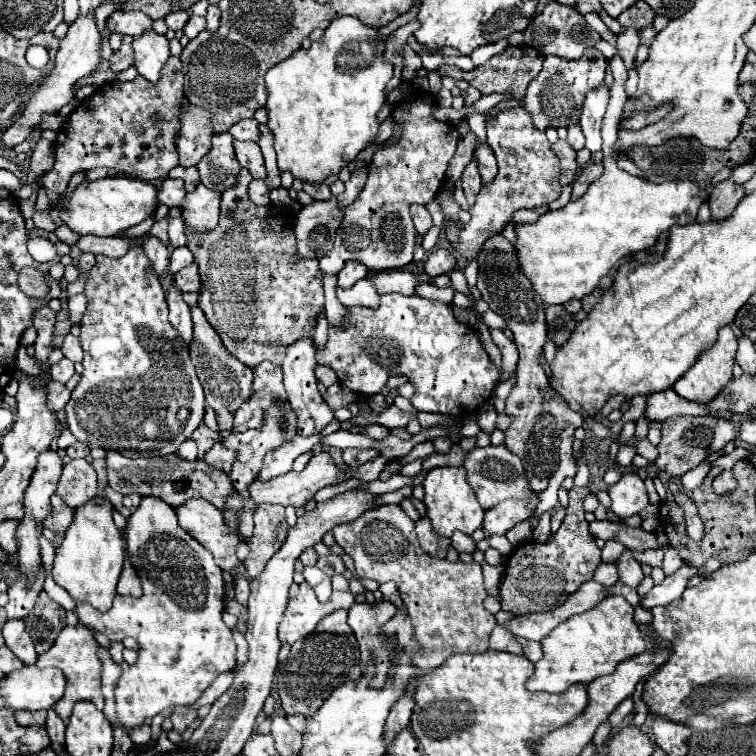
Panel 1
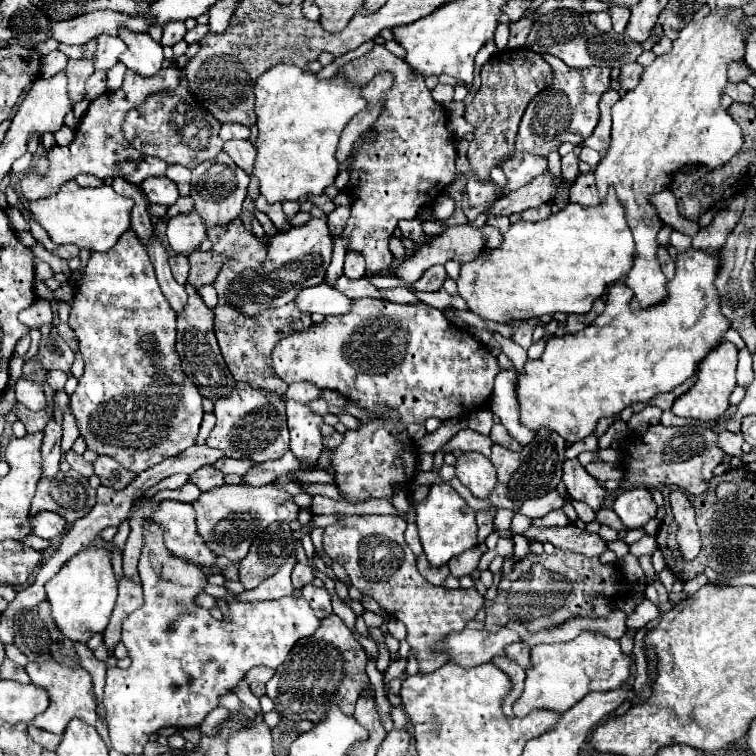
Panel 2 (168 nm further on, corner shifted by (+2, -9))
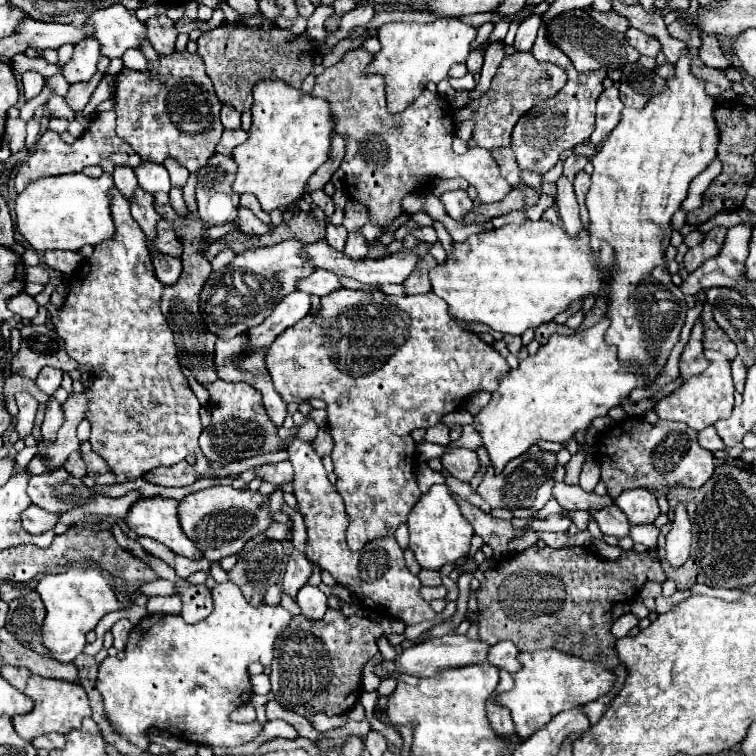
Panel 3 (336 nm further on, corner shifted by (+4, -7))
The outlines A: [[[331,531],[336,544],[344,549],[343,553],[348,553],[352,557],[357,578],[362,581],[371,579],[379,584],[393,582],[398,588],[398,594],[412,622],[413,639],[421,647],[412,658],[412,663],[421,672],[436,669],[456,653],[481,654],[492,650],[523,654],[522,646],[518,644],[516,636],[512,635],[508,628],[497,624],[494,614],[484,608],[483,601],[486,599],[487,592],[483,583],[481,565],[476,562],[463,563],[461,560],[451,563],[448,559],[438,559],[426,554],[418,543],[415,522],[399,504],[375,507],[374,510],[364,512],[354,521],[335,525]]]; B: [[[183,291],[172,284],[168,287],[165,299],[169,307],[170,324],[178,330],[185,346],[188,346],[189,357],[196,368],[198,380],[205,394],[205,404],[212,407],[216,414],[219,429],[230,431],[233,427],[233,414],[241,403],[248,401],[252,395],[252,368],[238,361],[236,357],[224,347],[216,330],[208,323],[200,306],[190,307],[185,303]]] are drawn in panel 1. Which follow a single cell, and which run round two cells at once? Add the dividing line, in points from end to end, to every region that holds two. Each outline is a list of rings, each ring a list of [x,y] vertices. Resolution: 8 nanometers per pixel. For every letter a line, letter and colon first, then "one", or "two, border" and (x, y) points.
A: two, border (497, 624), (489, 634), (489, 649)
B: two, border (191, 307), (189, 309), (192, 322), (190, 346)

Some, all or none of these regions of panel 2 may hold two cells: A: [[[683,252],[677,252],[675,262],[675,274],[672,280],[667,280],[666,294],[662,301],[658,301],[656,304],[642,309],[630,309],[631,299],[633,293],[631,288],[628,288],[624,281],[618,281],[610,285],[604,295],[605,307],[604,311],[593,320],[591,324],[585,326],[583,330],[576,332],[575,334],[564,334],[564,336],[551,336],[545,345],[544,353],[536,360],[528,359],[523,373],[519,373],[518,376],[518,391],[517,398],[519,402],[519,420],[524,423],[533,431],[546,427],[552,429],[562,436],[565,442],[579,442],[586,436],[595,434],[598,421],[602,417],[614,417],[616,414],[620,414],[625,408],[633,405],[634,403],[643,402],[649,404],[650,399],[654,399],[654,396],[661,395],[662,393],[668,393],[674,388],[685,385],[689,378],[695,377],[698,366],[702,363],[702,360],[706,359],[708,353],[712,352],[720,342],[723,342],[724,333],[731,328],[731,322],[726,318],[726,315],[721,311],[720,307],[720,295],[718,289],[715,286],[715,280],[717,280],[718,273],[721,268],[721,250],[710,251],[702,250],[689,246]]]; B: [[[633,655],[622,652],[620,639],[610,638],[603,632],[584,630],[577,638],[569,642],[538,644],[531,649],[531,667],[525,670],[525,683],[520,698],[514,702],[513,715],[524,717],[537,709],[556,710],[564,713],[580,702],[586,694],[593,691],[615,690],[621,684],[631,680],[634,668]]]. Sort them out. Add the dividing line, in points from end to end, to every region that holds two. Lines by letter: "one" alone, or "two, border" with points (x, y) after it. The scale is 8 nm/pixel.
A: one
B: one

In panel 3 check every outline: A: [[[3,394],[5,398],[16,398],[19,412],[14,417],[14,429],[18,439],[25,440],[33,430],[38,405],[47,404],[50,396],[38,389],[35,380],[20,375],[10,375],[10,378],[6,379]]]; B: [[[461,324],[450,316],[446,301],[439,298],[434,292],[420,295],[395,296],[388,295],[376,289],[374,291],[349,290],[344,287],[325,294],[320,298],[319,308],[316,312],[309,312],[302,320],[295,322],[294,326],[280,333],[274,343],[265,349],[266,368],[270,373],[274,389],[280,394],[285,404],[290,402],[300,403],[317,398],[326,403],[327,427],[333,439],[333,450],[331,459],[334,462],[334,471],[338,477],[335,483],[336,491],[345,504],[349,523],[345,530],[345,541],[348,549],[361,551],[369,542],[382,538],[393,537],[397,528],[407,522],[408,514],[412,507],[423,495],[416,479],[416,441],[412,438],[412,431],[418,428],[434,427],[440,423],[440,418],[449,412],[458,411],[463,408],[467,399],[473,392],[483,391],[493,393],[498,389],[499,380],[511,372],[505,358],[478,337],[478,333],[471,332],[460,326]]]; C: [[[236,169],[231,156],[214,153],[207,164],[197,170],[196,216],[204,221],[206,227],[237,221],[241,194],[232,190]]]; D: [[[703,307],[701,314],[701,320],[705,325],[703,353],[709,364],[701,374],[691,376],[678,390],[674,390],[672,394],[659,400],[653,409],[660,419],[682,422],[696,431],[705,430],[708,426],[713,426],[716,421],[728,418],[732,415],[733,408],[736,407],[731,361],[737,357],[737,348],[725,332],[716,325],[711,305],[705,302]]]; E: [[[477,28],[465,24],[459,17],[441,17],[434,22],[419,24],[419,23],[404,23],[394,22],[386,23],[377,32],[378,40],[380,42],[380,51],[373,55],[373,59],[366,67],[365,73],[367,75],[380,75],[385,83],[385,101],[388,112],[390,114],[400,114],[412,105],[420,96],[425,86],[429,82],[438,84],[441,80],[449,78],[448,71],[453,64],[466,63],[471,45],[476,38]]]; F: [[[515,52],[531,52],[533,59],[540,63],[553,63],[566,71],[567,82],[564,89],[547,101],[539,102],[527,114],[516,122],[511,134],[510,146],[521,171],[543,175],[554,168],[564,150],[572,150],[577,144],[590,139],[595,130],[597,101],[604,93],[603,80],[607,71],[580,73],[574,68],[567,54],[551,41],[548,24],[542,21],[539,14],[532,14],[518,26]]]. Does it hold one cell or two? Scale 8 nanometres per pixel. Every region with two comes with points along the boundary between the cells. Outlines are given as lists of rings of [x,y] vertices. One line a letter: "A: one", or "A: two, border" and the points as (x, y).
A: two, border (15, 395), (17, 392), (26, 392), (39, 403)
B: one
C: one
D: two, border (703, 349), (709, 348), (720, 351), (730, 361)
E: one
F: two, border (542, 21), (534, 35), (533, 44), (529, 51)

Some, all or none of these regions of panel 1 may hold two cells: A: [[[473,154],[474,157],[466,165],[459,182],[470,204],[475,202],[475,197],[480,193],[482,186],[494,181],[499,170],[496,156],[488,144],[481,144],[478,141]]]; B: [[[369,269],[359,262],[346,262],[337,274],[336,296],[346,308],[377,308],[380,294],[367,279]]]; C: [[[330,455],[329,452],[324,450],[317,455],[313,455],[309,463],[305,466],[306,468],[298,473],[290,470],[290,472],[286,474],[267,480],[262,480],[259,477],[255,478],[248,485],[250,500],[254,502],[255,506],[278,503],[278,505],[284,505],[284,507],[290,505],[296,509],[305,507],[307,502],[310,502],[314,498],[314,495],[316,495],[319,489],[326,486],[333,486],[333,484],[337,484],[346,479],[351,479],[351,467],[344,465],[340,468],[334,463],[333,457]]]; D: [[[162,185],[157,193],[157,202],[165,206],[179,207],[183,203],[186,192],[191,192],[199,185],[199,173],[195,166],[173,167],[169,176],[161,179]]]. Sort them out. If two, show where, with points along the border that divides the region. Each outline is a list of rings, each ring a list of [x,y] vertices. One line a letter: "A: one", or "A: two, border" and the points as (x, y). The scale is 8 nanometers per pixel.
A: two, border (473, 158), (476, 159), (478, 164), (480, 181), (483, 185)
B: two, border (366, 278), (354, 282), (347, 288), (337, 287)
C: one
D: two, border (169, 177), (178, 177), (183, 182), (184, 188), (187, 191)

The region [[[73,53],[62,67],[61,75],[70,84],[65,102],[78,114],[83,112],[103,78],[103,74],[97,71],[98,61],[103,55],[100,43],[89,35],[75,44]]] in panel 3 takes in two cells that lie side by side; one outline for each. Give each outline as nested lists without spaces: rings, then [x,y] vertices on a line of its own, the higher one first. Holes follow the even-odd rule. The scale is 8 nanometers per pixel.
[[[89,35],[75,44],[73,53],[61,72],[70,85],[90,80],[96,74],[98,61],[103,56],[100,43]]]
[[[97,71],[90,80],[70,85],[70,90],[68,90],[66,94],[65,102],[68,103],[68,106],[70,106],[70,109],[73,110],[75,114],[83,112],[102,78],[103,74]]]

